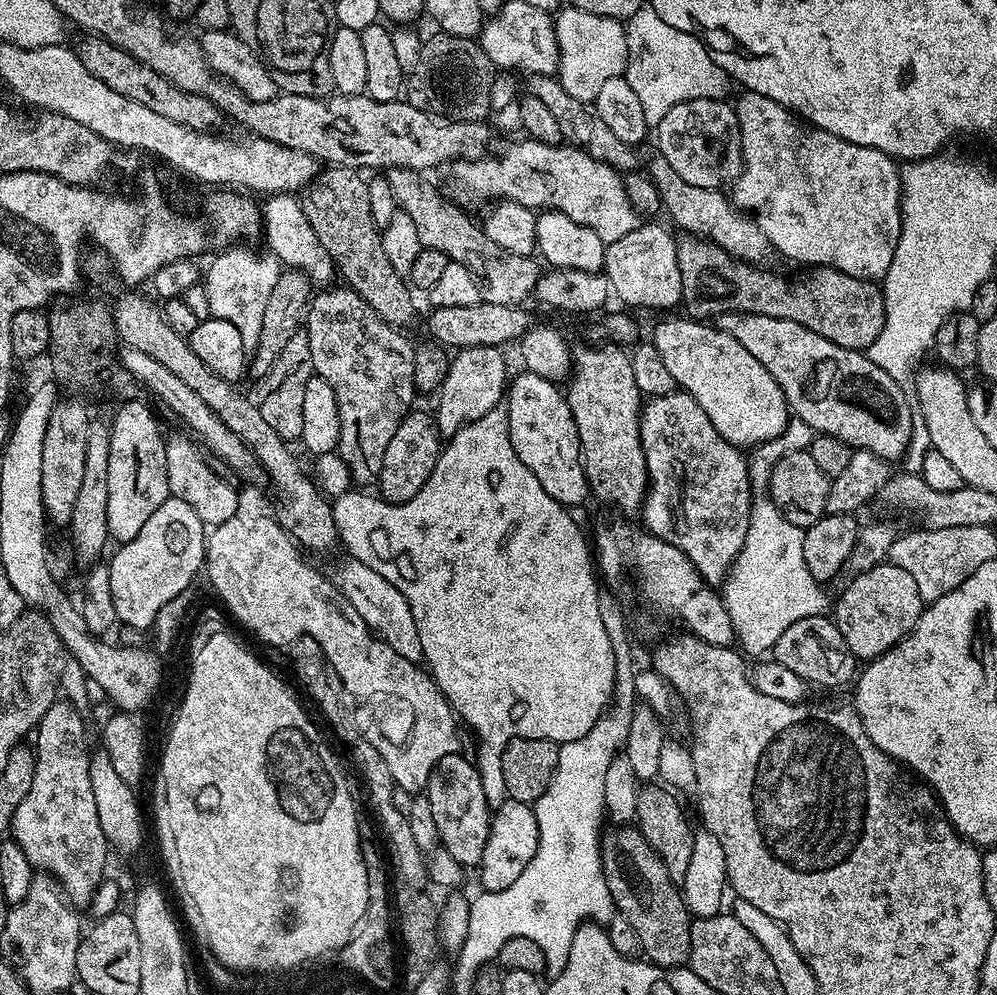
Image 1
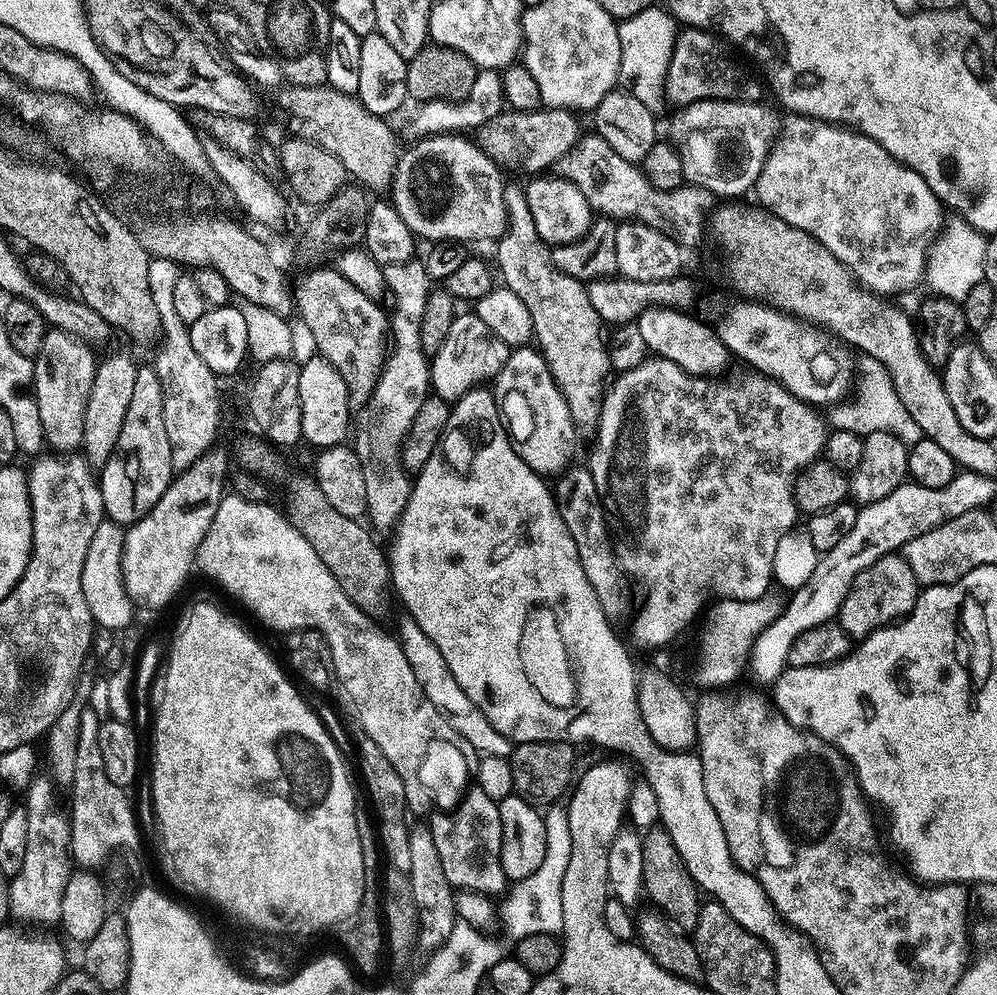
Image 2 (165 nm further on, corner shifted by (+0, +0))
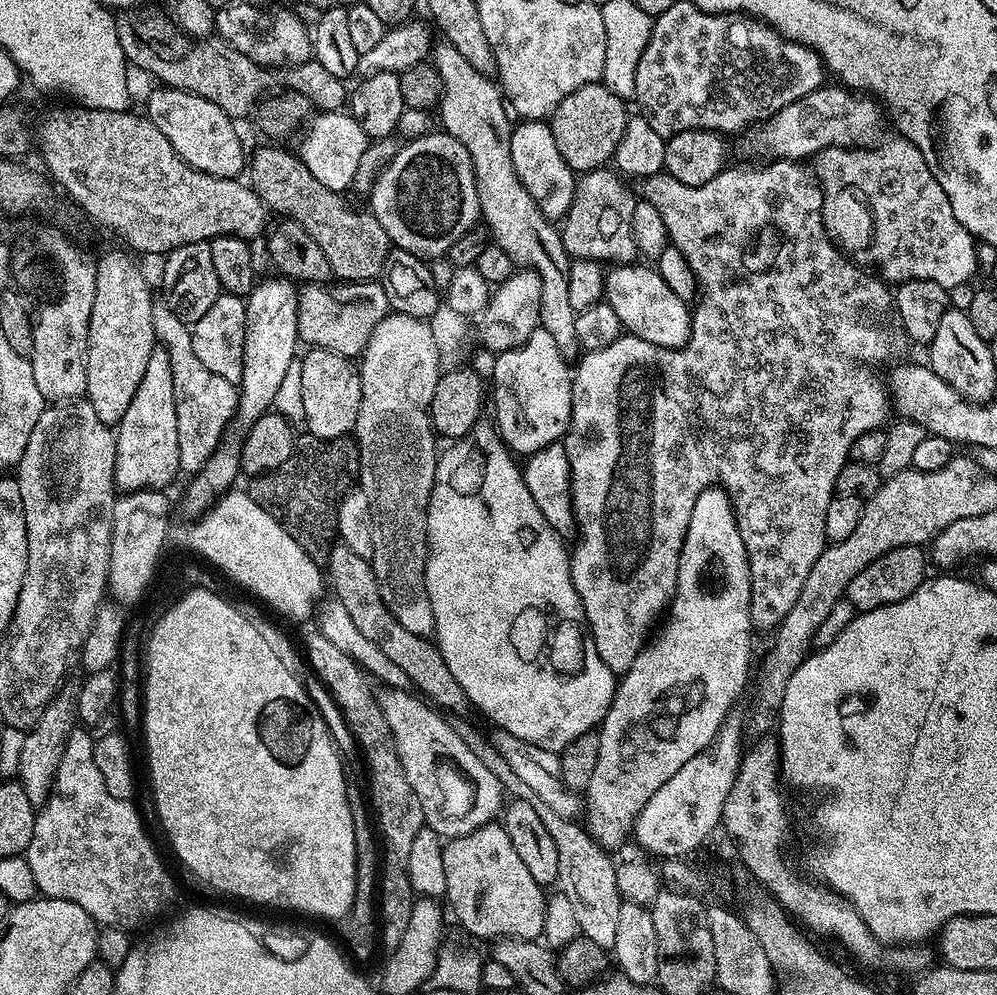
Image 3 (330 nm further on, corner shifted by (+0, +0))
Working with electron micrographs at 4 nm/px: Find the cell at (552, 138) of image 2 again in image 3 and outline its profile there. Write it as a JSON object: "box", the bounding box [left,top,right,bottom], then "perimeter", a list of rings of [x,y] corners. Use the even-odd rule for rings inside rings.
{"box":[550,84,630,174],"perimeter":[[[587,84],[574,94],[566,94],[562,102],[553,108],[550,125],[554,142],[558,142],[558,154],[572,167],[573,172],[583,174],[595,168],[605,167],[615,157],[622,130],[630,115],[625,97],[614,94],[605,84]]]}

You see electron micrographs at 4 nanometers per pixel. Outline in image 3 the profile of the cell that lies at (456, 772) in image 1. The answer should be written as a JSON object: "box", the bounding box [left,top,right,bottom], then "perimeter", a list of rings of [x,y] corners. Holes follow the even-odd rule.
{"box":[442,822,546,940],"perimeter":[[[493,822],[491,824],[479,824],[474,830],[470,830],[461,836],[453,836],[443,845],[442,854],[443,869],[445,870],[445,890],[443,895],[452,903],[452,912],[460,919],[460,924],[472,936],[492,936],[491,938],[501,937],[520,937],[524,940],[541,939],[544,930],[544,916],[546,893],[545,889],[538,882],[534,882],[530,870],[526,870],[526,866],[522,863],[522,858],[518,858],[518,850],[514,850],[514,842],[510,842],[510,834],[504,828],[503,823]]]}

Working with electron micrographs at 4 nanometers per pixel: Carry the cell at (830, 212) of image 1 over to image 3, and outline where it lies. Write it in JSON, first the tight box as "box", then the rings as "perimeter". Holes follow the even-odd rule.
{"box":[814,138,978,290],"perimeter":[[[903,138],[895,139],[888,140],[885,144],[883,142],[877,143],[875,146],[823,148],[815,154],[814,162],[816,162],[817,176],[817,178],[815,176],[815,179],[818,181],[818,187],[822,193],[819,213],[824,230],[828,234],[828,239],[840,249],[841,253],[847,254],[851,259],[863,262],[865,265],[873,264],[877,268],[873,269],[885,281],[899,282],[902,280],[913,280],[914,278],[926,278],[930,282],[938,282],[938,286],[955,290],[959,284],[966,283],[972,275],[978,272],[977,241],[966,230],[966,226],[962,226],[962,222],[958,222],[958,218],[954,218],[954,210],[950,206],[950,198],[946,198],[946,190],[942,190],[942,186],[938,186],[938,178],[934,178],[934,174],[930,174],[930,166],[926,166],[926,158],[922,158],[918,146],[914,146],[909,140]]]}

